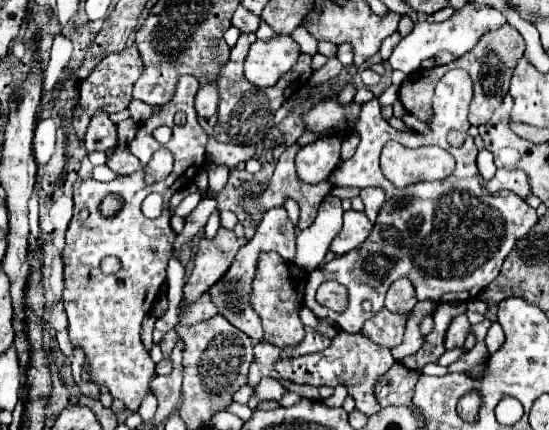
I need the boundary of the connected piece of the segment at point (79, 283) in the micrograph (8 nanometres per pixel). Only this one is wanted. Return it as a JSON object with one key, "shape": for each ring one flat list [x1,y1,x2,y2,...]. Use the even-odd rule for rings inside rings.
{"shape":[[180,76,176,84,174,98,164,104,158,112,154,112,146,122,138,124,138,132,134,140,128,144,128,150,146,166,150,156,162,148,154,138,152,130,158,126,170,126,172,138,168,142,176,162,174,172,154,186,144,184,144,172,132,172,126,176,118,176,112,182,94,182,94,180,78,180,74,184,74,218,66,230,66,246,62,250,64,264,64,308,68,314,68,332,74,348,84,350,84,364,88,364,90,382,96,386,106,386,112,398,124,402,124,406,132,412,138,410,142,398,150,390,150,382,156,376,154,362,150,354,144,350,140,342,140,326,144,316,150,312,160,286,166,282,166,266,172,258,172,248,176,240,176,232,170,226,170,214,164,214,156,220,150,220,142,214,140,204,150,192,160,192,164,200,170,200,174,192,184,188,188,180,194,180,196,172,206,162,206,132,202,130,198,116,194,112,194,96,198,92,198,80,194,76],[184,110,188,120,184,126,174,124,174,114],[106,194,120,194,126,204,122,212,106,220,98,212,98,204],[80,210,88,210,88,218,80,220],[158,246,156,252,152,248],[106,256,116,256,122,262,122,268,116,274,104,274,100,270,100,262]]}

